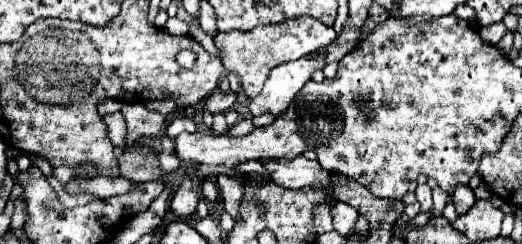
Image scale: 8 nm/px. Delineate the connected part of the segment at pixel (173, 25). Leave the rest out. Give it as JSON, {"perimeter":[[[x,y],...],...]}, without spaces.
{"perimeter":[[[177,17],[168,18],[167,22],[164,25],[164,29],[173,35],[191,35],[189,33],[187,23],[179,20]]]}

